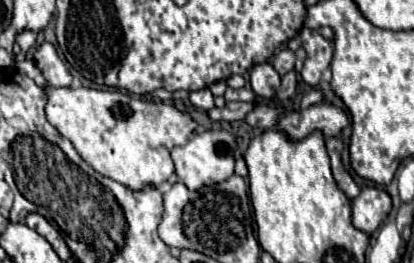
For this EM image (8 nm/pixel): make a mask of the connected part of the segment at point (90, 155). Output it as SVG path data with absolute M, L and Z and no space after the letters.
M44 86L42 88L48 102L46 102L46 118L48 122L72 142L76 152L102 176L108 176L132 190L140 190L146 184L160 186L164 180L174 174L174 164L170 158L170 146L186 144L188 138L196 130L196 122L190 118L190 114L180 112L178 108L154 102L154 100L142 100L140 96L134 96L130 92L122 92L118 88L114 90L94 90L94 88L56 88L56 86Z

